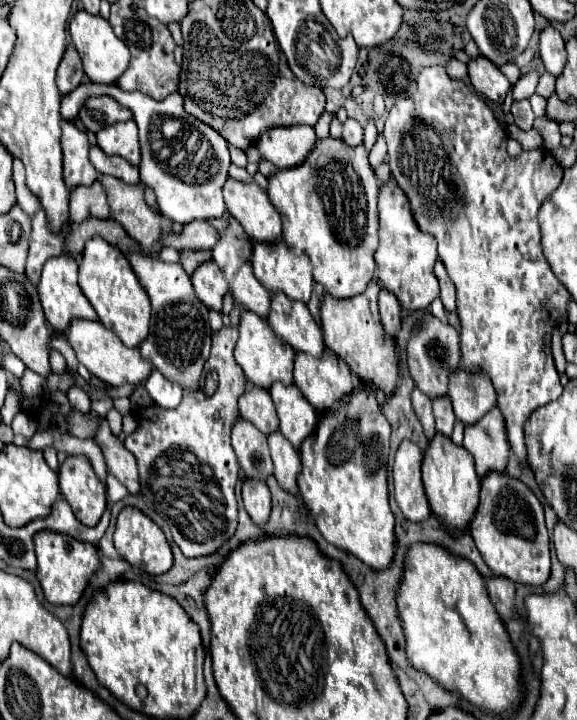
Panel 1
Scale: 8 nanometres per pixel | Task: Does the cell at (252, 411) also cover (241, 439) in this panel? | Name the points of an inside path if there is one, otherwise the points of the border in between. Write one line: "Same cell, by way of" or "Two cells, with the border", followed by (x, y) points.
Two cells, with the border (241, 417), (244, 420), (248, 420), (248, 422), (254, 424), (254, 426), (258, 428), (258, 430), (267, 437)

